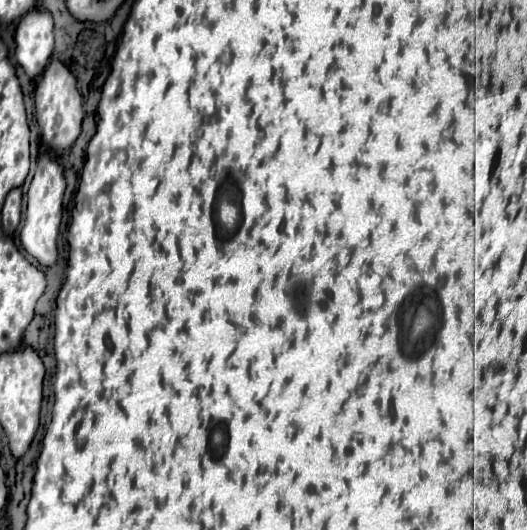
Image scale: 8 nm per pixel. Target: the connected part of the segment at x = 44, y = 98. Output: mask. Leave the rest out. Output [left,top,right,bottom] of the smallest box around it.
[36,59,84,151]

